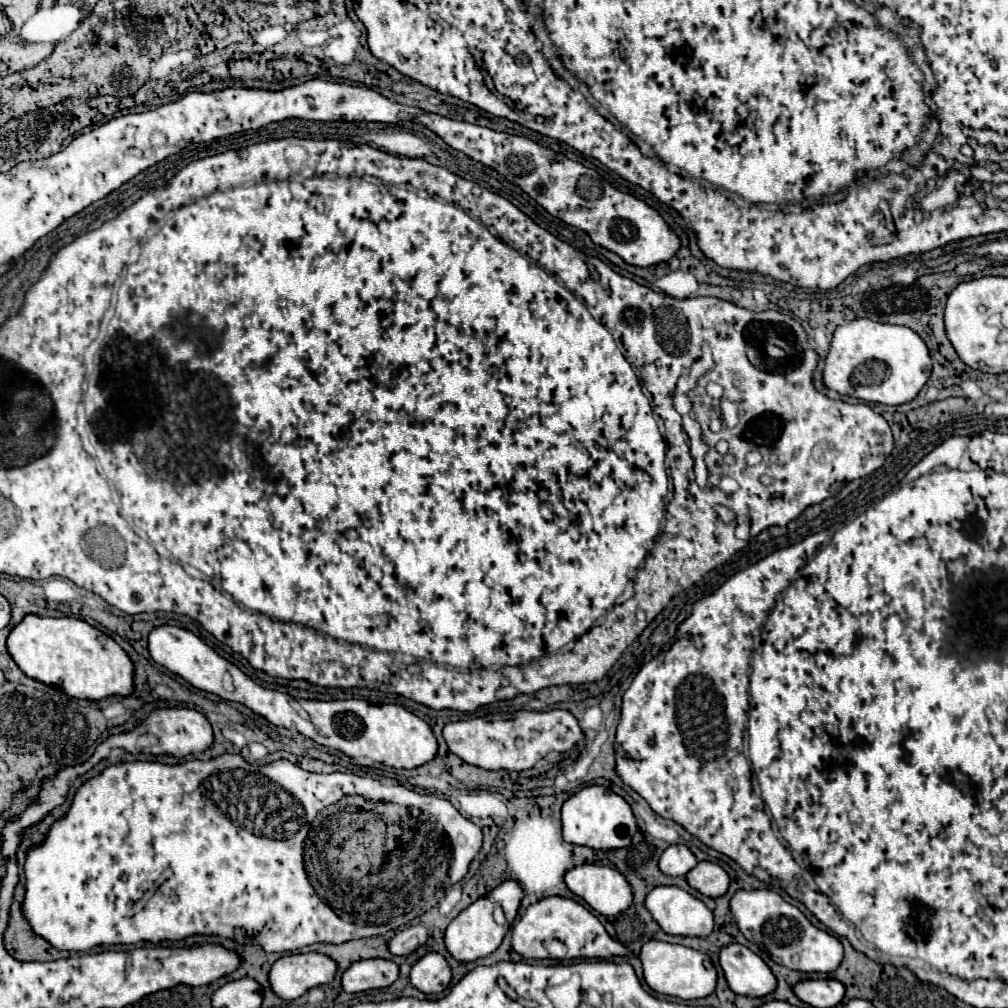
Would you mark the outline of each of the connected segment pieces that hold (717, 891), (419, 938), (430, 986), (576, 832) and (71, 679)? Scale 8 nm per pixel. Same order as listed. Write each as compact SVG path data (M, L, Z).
M698 862L688 874L686 880L690 884L690 888L698 890L704 896L710 898L718 898L728 890L730 878L728 874L714 862Z
M414 924L402 932L398 932L390 942L388 942L388 950L396 956L406 956L410 952L414 952L416 948L420 948L428 938L428 932L422 924Z
M430 952L422 956L410 972L410 982L414 988L418 988L424 994L438 994L444 992L450 984L452 970L446 962L446 958L438 952Z
M586 786L562 804L562 834L566 842L578 846L588 846L596 850L624 848L636 834L636 818L630 804L622 796L604 786Z
M26 614L22 622L10 630L6 644L12 660L26 676L62 688L74 698L100 700L110 694L128 696L132 692L134 666L128 654L110 636L100 642L100 634L100 630L78 618Z

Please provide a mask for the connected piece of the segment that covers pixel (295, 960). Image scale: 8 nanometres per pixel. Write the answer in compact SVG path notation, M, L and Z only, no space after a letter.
M290 954L274 962L268 980L276 996L296 1000L310 988L332 982L336 962L324 954Z

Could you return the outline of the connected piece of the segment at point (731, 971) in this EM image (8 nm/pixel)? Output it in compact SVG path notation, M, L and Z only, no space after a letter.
M726 944L720 950L724 978L736 994L762 998L776 988L776 978L766 962L742 944Z

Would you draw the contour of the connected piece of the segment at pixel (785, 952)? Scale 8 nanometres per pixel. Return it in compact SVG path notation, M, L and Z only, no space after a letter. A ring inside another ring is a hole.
M736 890L732 900L730 900L730 912L740 928L740 932L744 934L746 940L768 948L768 954L772 956L772 960L780 966L792 968L792 970L800 970L800 972L832 972L838 968L844 948L840 944L838 938L830 936L824 930L818 930L816 926L812 926L808 922L808 918L792 904L788 904L780 894L776 894L774 890Z

